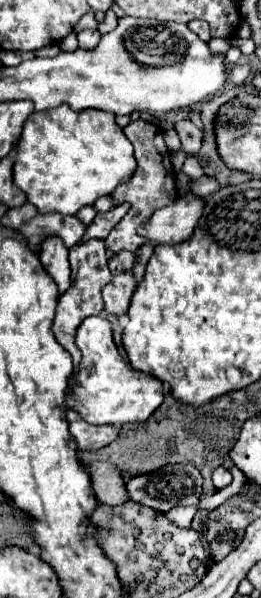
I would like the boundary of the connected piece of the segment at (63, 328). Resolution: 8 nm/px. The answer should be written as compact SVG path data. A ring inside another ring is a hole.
M88 239L84 243L74 245L70 249L70 265L72 265L72 283L70 283L68 291L60 297L58 307L56 307L56 317L52 323L52 333L66 351L74 349L74 333L76 333L78 325L86 317L102 313L104 301L100 297L100 291L104 285L108 285L108 281L112 281L112 273L108 269L108 257L106 257L102 239Z

